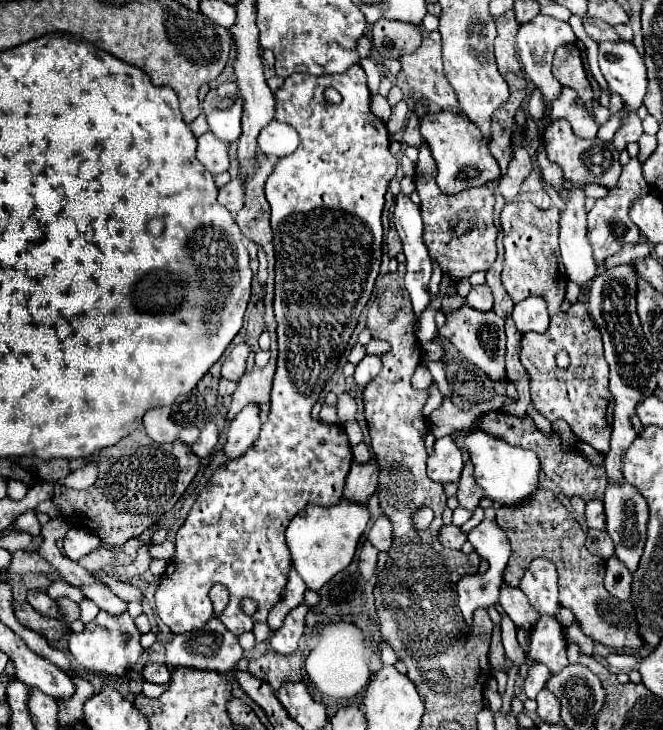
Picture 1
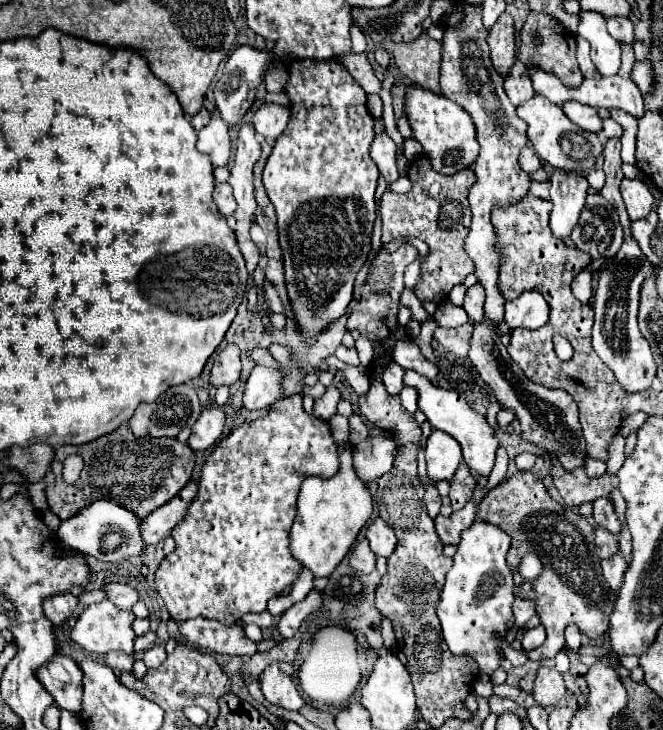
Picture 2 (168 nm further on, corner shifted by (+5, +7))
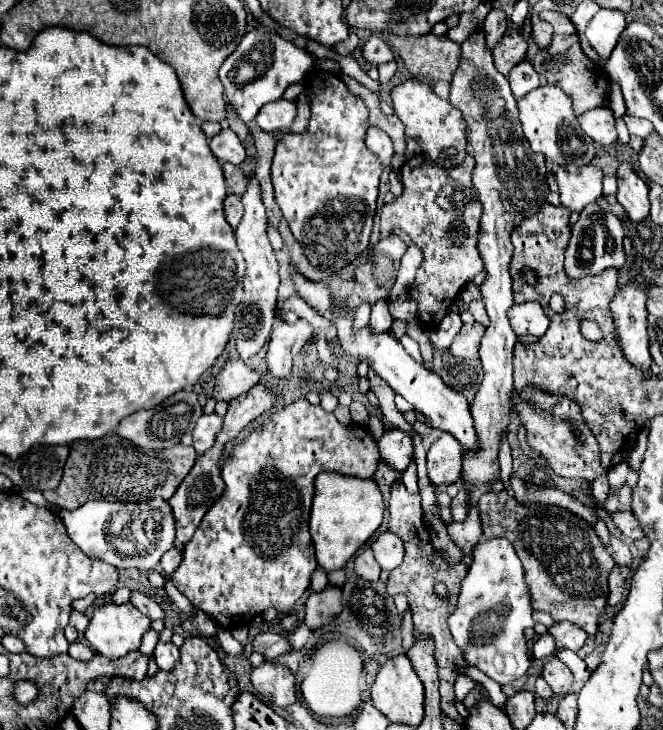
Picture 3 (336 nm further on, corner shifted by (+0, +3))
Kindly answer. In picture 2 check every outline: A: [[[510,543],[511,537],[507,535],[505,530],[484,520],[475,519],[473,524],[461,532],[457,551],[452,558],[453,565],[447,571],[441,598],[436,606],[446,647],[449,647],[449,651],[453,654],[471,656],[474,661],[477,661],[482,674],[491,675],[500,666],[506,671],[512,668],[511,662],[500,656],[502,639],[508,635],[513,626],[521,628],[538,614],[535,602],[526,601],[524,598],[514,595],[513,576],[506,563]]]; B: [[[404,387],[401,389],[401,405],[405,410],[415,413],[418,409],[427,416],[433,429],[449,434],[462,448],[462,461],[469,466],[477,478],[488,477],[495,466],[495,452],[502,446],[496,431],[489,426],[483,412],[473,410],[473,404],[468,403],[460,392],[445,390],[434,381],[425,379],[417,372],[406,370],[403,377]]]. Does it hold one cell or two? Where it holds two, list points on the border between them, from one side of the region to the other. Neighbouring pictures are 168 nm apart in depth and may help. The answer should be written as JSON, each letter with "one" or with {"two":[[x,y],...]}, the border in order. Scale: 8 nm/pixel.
{"A":{"two":[[514,595],[511,604],[514,625]]},"B":{"two":[[404,385],[412,385],[417,390],[418,408]]}}

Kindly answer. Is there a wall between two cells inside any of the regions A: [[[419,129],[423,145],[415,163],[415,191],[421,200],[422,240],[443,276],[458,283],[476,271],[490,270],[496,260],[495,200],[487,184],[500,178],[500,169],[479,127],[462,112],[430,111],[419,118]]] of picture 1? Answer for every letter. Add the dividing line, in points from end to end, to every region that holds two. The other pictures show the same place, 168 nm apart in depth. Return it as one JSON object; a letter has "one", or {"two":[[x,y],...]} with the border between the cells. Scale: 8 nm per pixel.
{"A":{"two":[[423,142],[435,162],[435,183],[446,194],[454,194],[481,184],[486,185]]}}

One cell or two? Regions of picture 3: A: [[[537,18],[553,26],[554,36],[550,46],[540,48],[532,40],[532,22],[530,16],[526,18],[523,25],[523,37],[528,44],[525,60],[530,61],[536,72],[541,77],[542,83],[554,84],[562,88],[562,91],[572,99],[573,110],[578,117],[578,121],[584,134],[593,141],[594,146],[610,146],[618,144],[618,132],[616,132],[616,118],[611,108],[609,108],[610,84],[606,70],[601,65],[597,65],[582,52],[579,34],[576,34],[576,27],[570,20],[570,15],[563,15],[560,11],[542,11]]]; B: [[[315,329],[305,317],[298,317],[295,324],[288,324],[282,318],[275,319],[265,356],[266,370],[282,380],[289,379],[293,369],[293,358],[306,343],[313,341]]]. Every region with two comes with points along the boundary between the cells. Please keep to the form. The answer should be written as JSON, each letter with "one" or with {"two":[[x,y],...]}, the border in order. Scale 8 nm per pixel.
{"A":{"two":[[608,106],[596,106],[577,116]]},"B":"one"}

